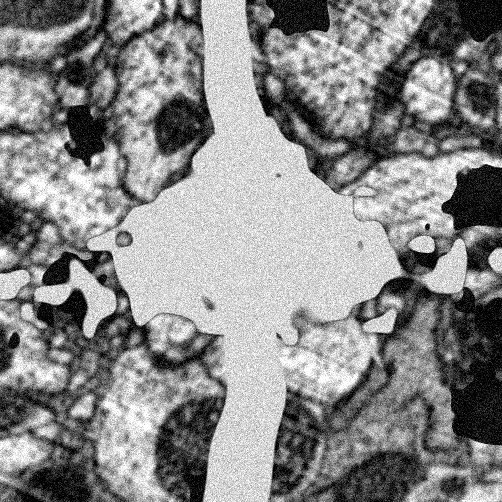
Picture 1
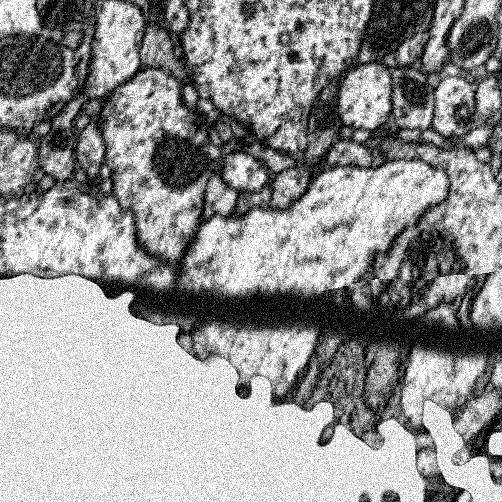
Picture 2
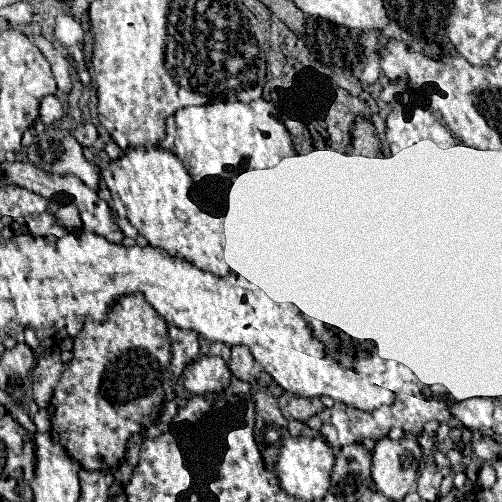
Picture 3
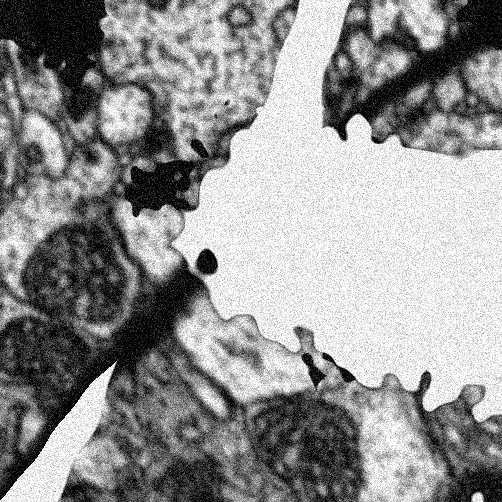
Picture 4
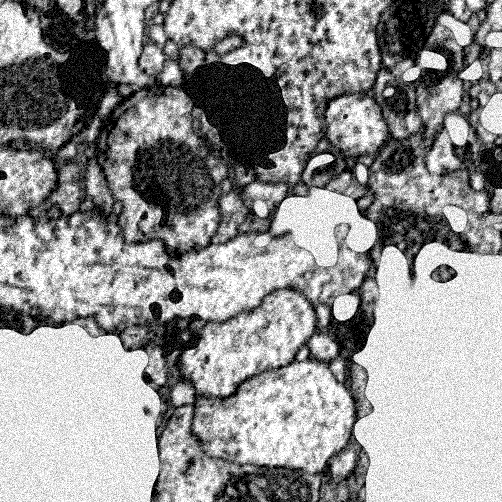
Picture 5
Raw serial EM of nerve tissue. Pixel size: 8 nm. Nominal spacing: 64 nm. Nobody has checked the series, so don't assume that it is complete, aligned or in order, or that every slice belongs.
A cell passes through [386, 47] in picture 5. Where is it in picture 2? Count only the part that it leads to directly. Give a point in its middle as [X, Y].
[406, 5]

